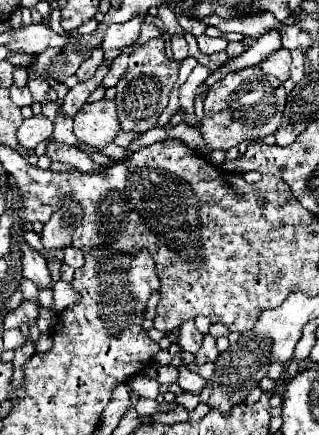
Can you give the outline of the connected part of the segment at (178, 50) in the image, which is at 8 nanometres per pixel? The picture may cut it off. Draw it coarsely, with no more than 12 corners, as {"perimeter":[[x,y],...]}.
{"perimeter":[[183,34],[171,38],[173,58],[183,62],[187,58],[187,42]]}

